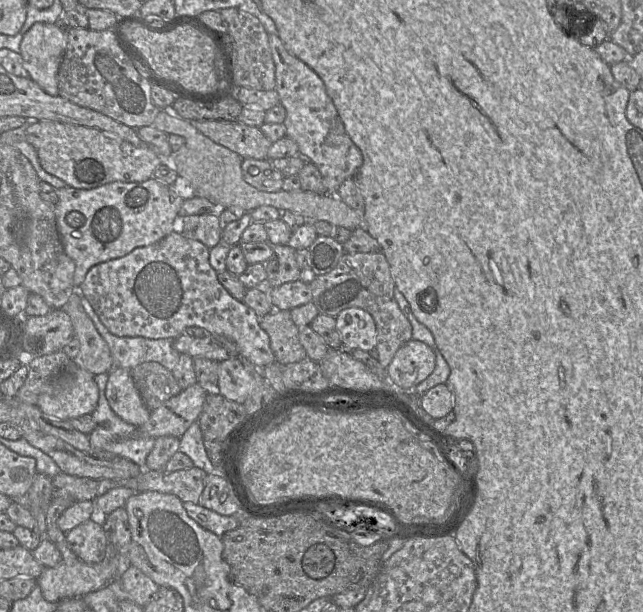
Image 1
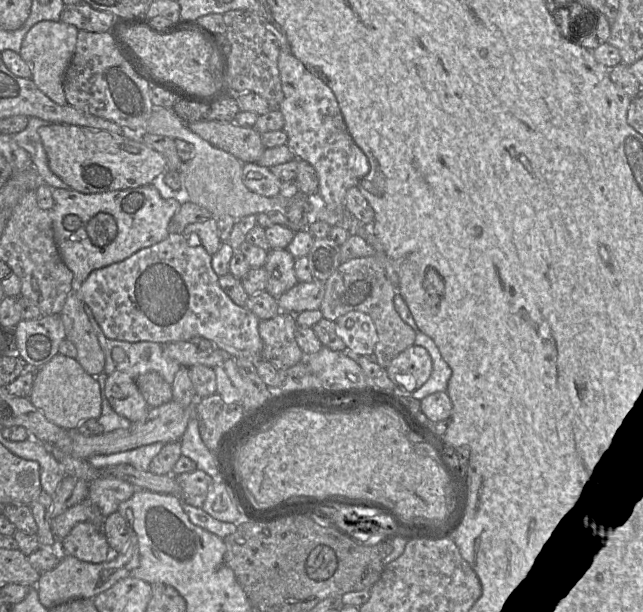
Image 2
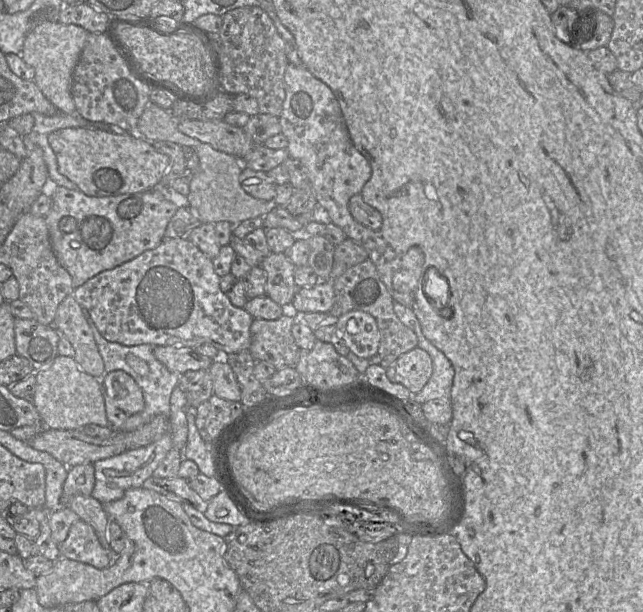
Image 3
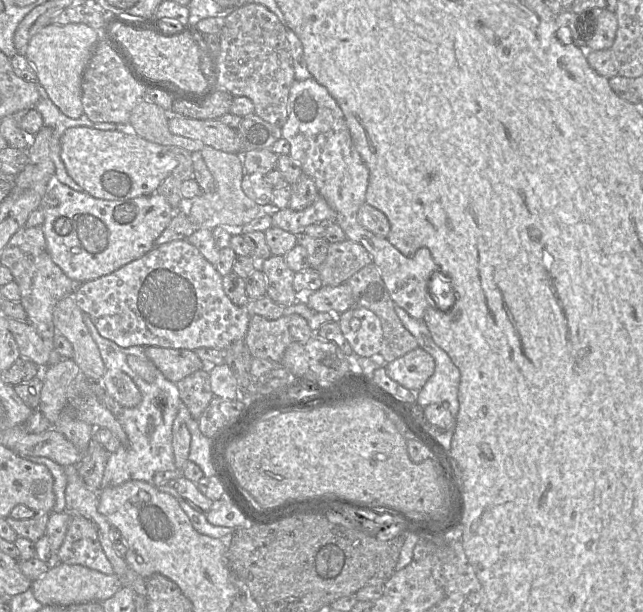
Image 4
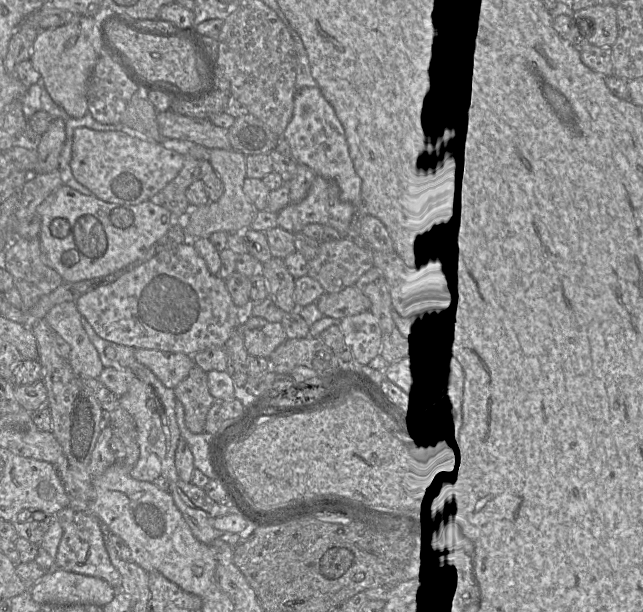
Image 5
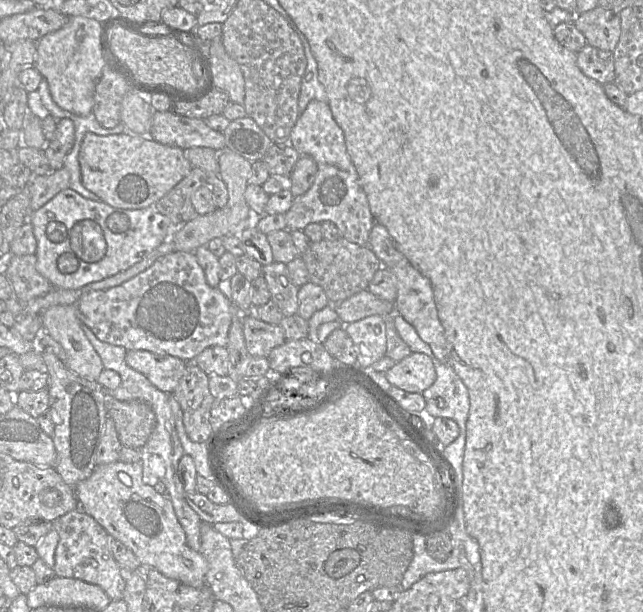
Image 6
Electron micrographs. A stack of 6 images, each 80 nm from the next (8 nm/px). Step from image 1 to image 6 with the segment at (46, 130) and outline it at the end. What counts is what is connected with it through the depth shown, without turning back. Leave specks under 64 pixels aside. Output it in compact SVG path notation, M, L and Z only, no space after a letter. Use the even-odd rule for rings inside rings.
M126 127L123 134L99 136L92 132L85 134L79 151L79 164L83 186L97 195L101 202L119 209L141 209L151 206L166 195L193 168L183 149L162 145L150 136L135 135Z

